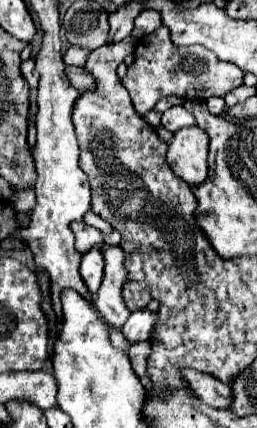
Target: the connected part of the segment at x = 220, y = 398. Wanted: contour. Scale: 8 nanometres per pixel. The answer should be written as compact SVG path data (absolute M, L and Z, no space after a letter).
M191 367L179 369L181 379L189 385L193 395L201 399L203 403L215 407L215 409L231 409L231 387L217 381L215 377L195 371Z

